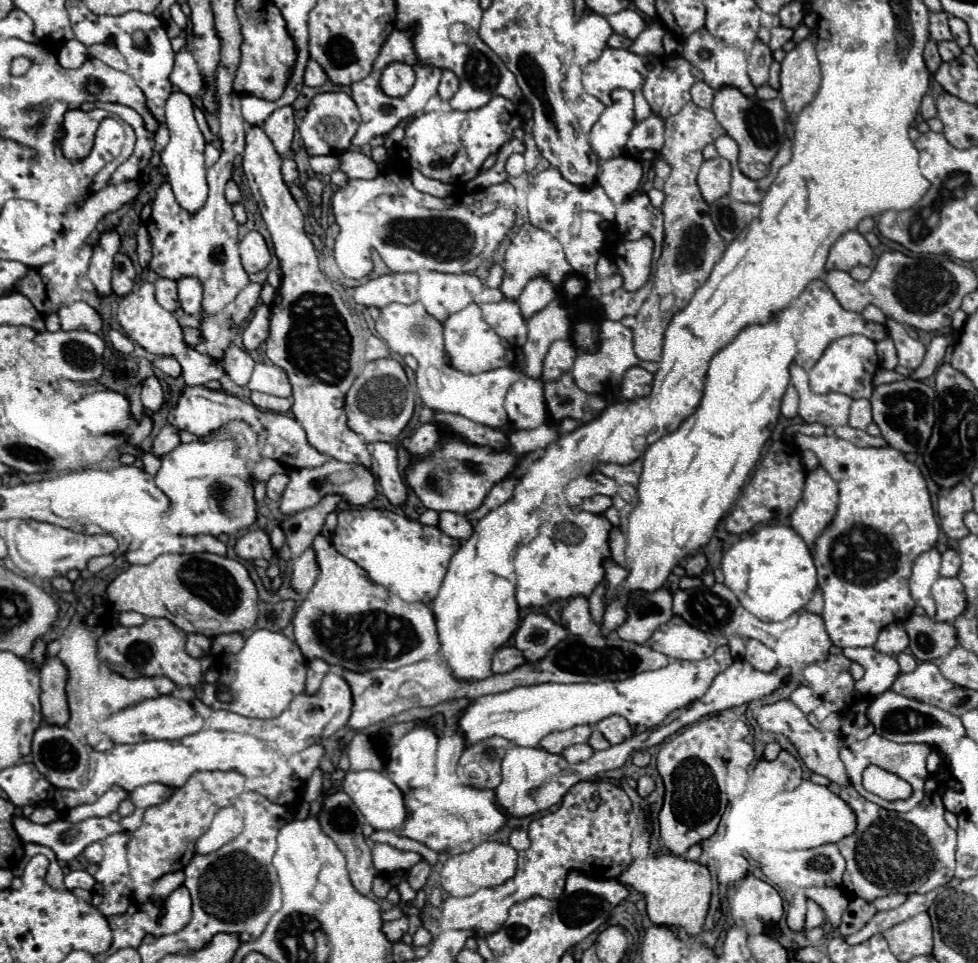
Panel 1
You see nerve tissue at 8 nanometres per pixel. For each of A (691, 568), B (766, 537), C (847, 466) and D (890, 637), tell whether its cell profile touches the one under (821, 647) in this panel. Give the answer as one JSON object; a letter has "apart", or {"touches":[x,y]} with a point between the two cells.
{"A":"apart","B":{"touches":[787,629]},"C":{"touches":[825,629]},"D":"apart"}

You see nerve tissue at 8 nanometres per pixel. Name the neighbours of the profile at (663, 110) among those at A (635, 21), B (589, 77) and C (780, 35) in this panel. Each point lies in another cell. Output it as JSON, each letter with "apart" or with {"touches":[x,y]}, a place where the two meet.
{"A":"apart","B":{"touches":[642,88]},"C":"apart"}

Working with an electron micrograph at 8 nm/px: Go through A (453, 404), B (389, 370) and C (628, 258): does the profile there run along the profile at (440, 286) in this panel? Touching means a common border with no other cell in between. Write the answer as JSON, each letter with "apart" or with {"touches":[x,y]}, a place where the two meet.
{"A":{"touches":[430,314]},"B":"apart","C":"apart"}

